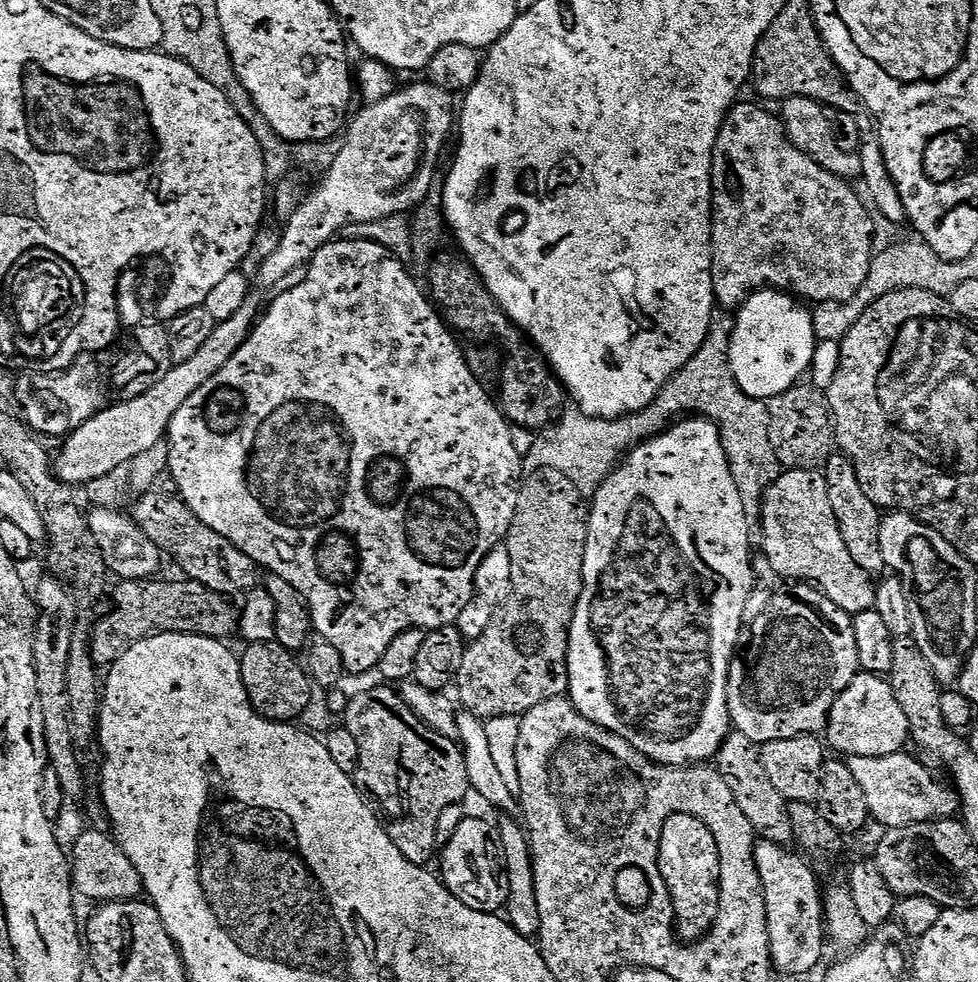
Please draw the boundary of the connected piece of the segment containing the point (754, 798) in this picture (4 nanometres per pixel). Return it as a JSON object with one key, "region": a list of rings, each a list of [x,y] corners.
{"region":[[[735,730],[729,731],[724,744],[714,757],[714,767],[719,772],[722,782],[730,788],[730,794],[734,794],[734,802],[738,802],[738,810],[746,816],[746,822],[750,822],[752,831],[762,840],[769,840],[774,844],[785,846],[793,843],[792,827],[788,821],[788,804],[774,790],[770,778],[766,778],[766,770],[762,770],[760,761],[760,748],[746,734]]]}

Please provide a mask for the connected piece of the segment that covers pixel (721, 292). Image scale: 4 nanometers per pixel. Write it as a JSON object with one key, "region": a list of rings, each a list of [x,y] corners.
{"region":[[[737,102],[732,105],[723,126],[720,128],[712,155],[712,285],[716,295],[716,304],[719,307],[736,310],[753,292],[767,288],[791,294],[804,302],[813,300],[811,303],[816,306],[844,304],[850,298],[854,298],[854,294],[858,294],[858,290],[862,286],[862,282],[866,282],[866,274],[870,270],[870,262],[874,255],[874,247],[872,248],[873,213],[870,211],[869,205],[862,199],[861,193],[859,191],[856,193],[843,180],[843,175],[818,166],[818,162],[814,162],[814,158],[802,154],[802,150],[798,150],[798,146],[794,146],[788,141],[784,121],[775,111],[767,112],[766,109],[759,108],[759,106],[764,106],[759,103],[756,104]]]}

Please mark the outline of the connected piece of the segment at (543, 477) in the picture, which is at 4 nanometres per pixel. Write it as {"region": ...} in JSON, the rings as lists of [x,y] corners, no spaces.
{"region":[[[543,468],[521,483],[514,522],[506,537],[512,590],[507,600],[497,607],[494,618],[490,618],[486,634],[464,649],[462,670],[458,670],[454,685],[455,691],[460,691],[463,711],[472,712],[483,721],[503,716],[521,717],[534,706],[547,700],[559,700],[567,693],[568,635],[582,594],[589,511],[585,496],[578,494],[574,482],[570,482],[566,474],[558,474],[558,470]]]}

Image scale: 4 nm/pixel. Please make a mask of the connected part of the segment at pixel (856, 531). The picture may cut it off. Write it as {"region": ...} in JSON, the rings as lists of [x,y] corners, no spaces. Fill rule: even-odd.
{"region":[[[833,454],[825,462],[822,471],[826,478],[826,490],[830,494],[830,510],[834,510],[838,530],[842,530],[842,542],[846,542],[846,551],[867,576],[879,577],[885,571],[882,558],[881,508],[874,506],[874,502],[866,498],[862,485],[858,482],[858,474],[854,474],[854,466],[844,455]]]}

